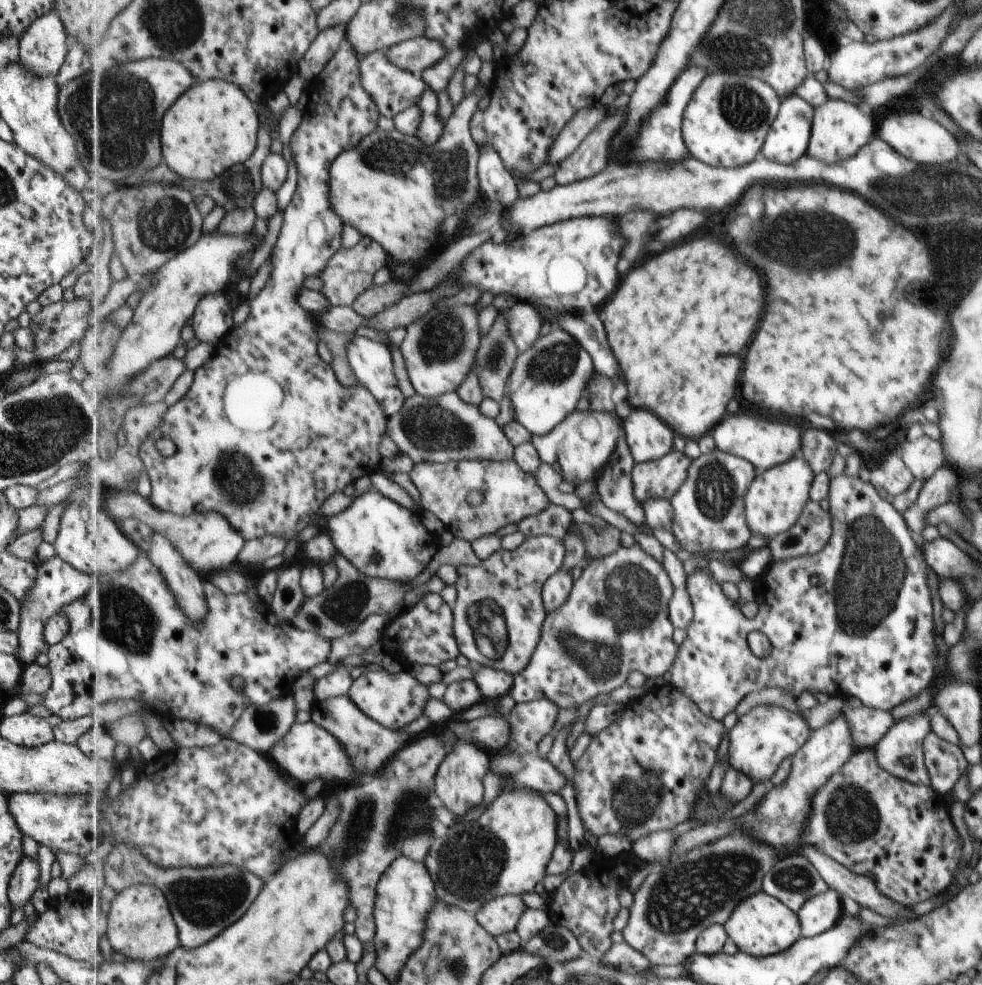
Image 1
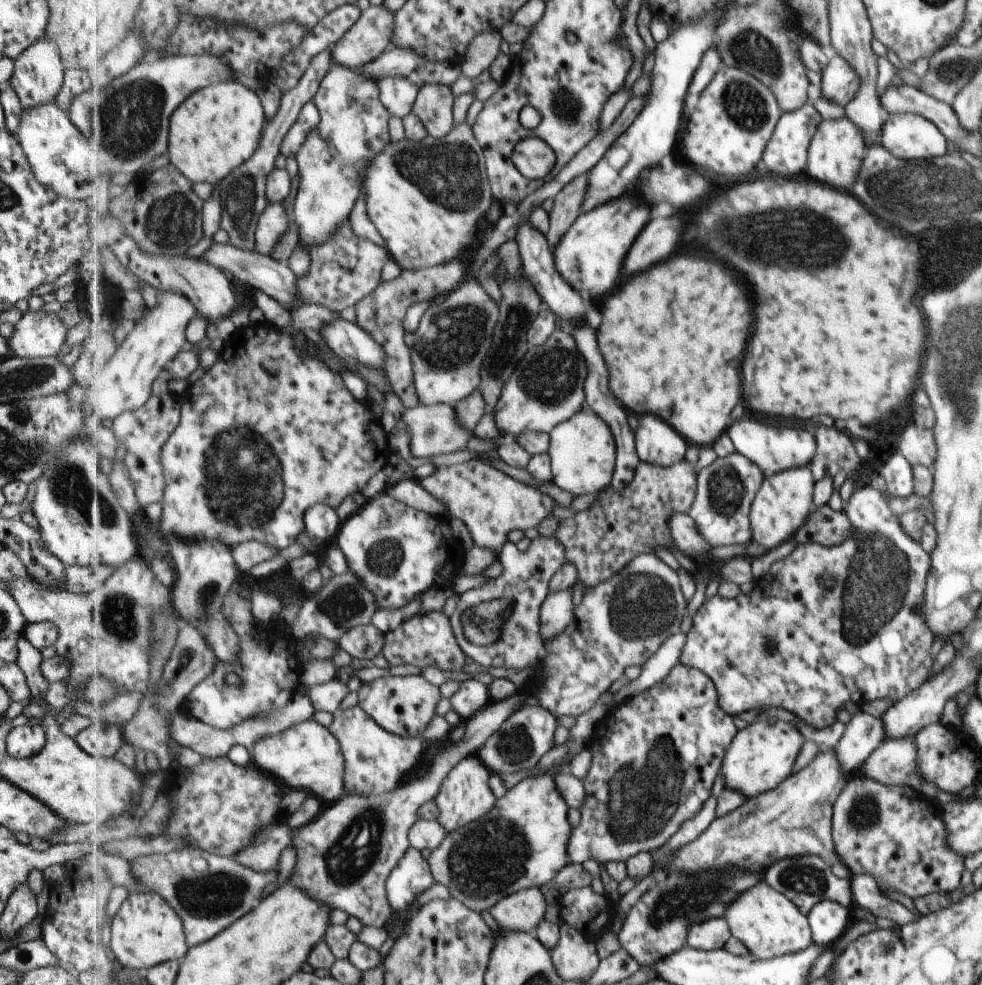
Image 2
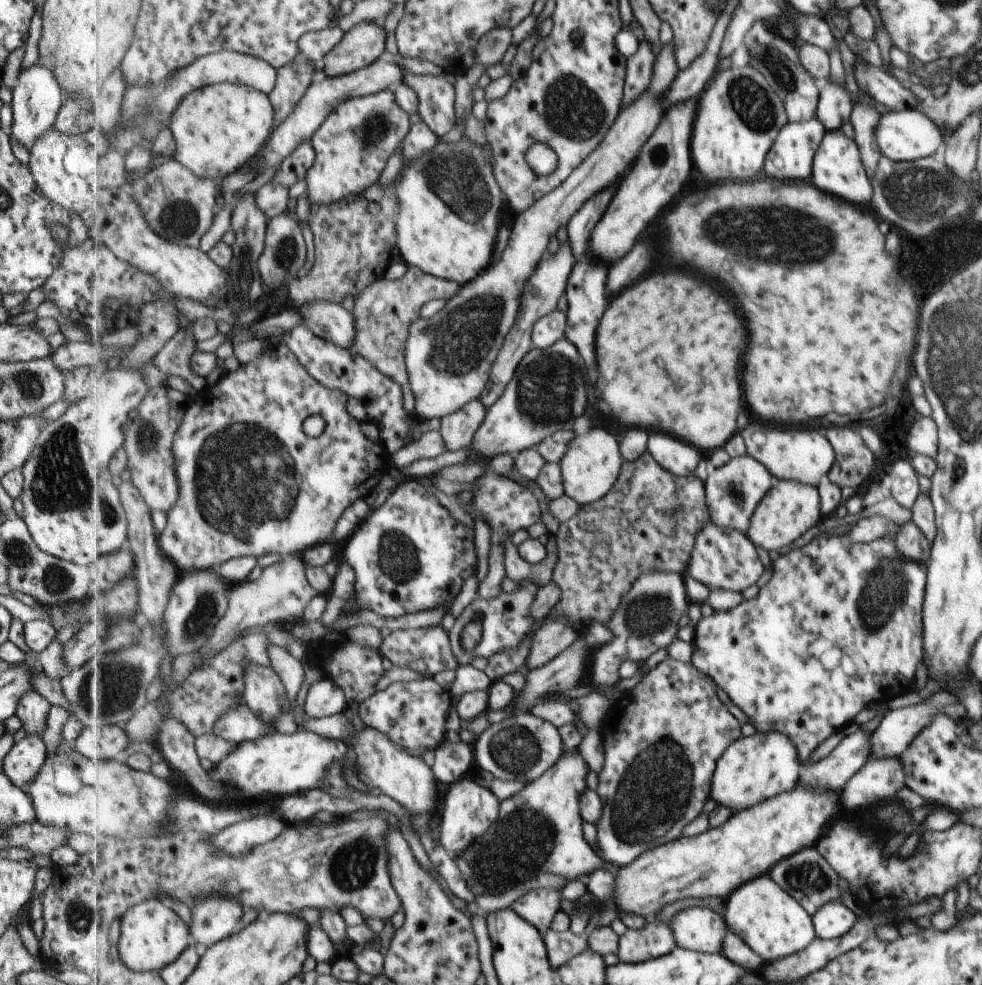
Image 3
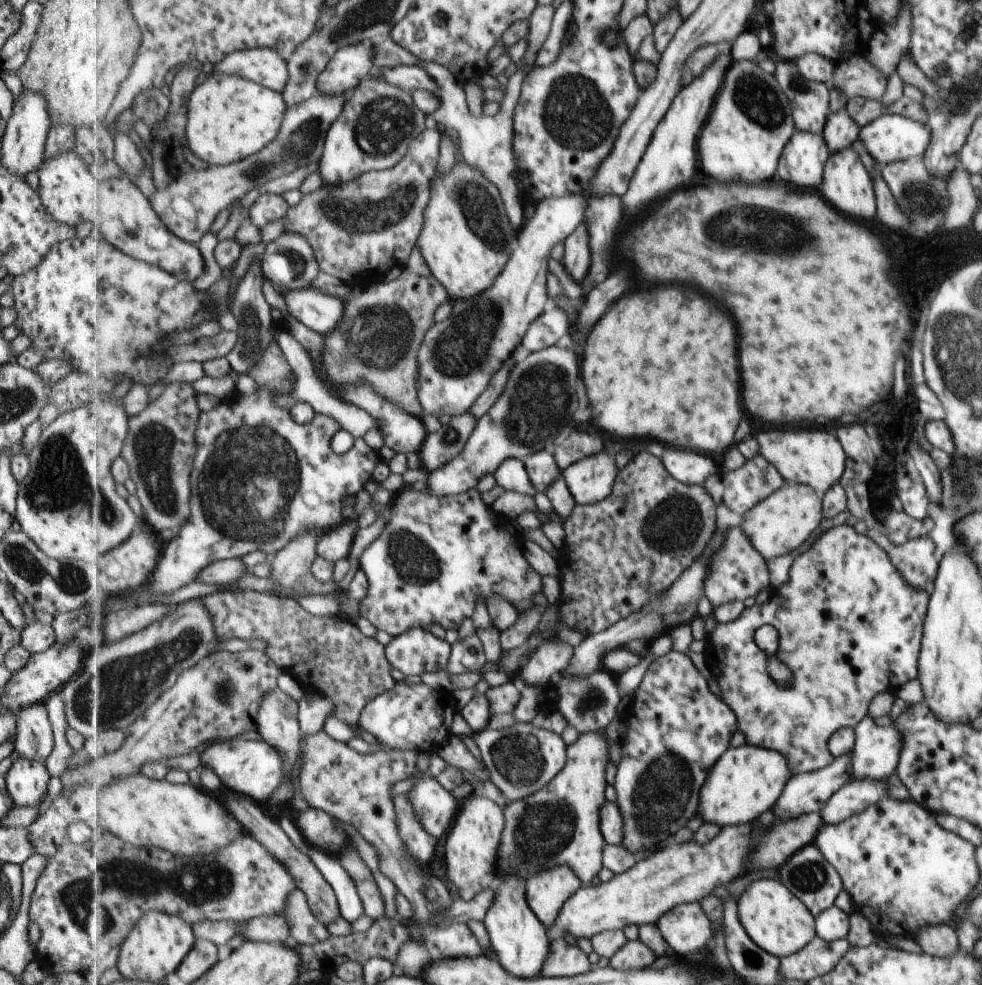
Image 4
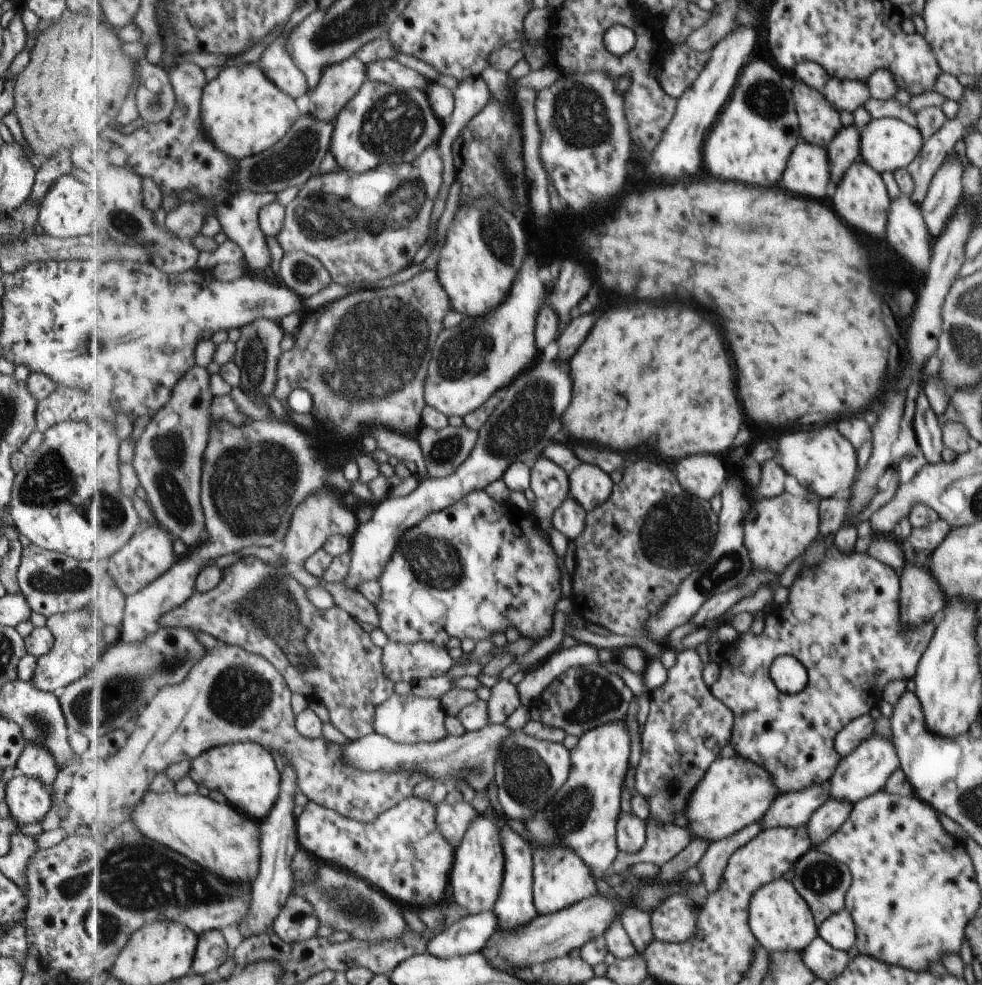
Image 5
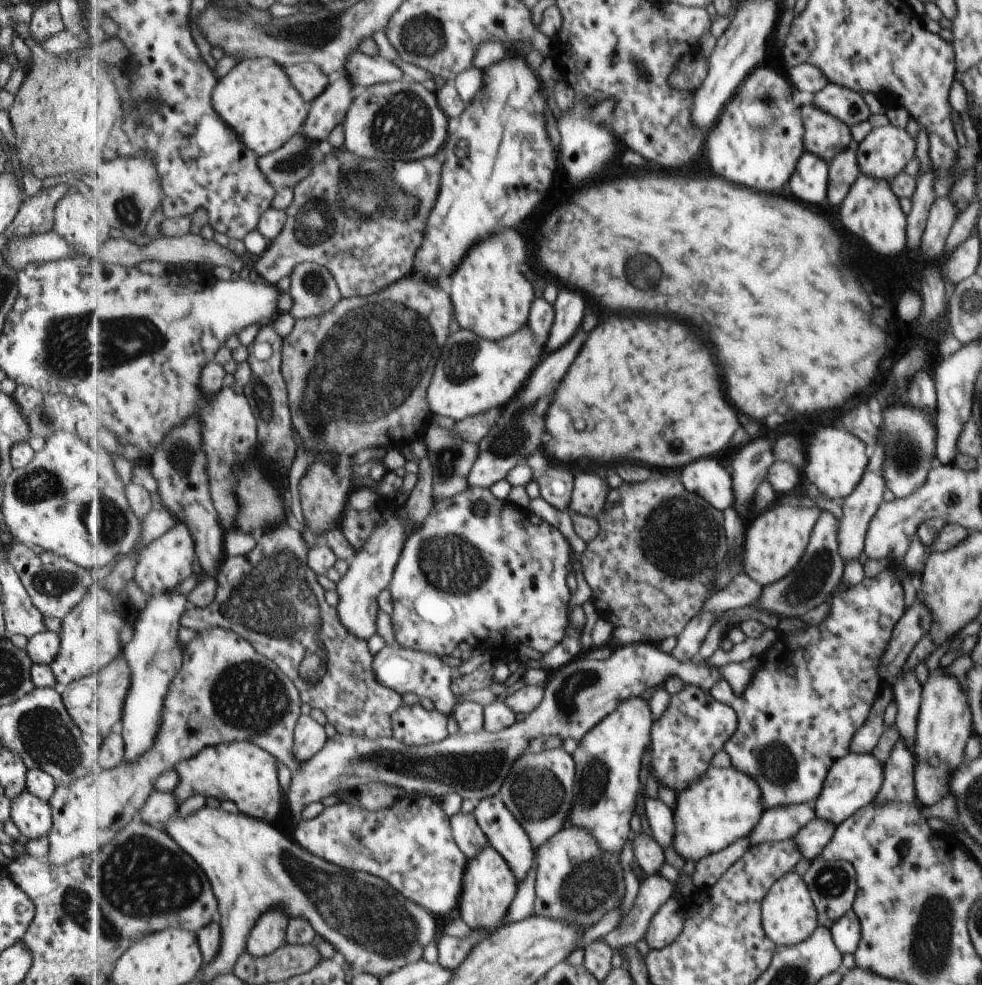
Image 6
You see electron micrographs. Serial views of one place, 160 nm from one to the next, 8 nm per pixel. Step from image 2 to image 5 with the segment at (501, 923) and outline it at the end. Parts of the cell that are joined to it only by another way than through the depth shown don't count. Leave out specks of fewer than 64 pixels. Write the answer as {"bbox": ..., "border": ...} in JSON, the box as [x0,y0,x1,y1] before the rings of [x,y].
{"bbox":[490,798,600,915],"border":[[[491,798],[490,807],[497,815],[505,817],[509,826],[528,840],[533,848],[534,863],[534,901],[539,915],[548,915],[559,912],[578,902],[585,901],[600,894],[598,880],[594,875],[594,870],[587,864],[580,854],[577,854],[571,847],[559,843],[537,842],[530,830],[523,822],[513,820],[504,815],[499,801]]]}

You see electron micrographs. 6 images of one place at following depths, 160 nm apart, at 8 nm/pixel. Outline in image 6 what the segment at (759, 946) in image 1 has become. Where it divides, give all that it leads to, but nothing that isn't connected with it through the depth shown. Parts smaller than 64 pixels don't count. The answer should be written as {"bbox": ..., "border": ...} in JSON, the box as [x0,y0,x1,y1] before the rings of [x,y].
{"bbox":[761,873,818,946],"border":[[[795,873],[782,874],[766,893],[761,904],[761,919],[764,933],[776,946],[797,945],[805,940],[818,925],[816,923],[816,908],[809,896],[804,880]]]}

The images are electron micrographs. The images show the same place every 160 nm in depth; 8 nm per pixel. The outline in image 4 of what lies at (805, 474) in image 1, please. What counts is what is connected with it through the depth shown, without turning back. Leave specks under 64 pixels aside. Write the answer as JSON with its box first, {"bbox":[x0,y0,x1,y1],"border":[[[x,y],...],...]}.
{"bbox":[740,483,821,560],"border":[[[785,483],[770,495],[767,502],[758,502],[759,506],[755,505],[753,510],[749,510],[740,524],[740,528],[747,532],[755,550],[764,560],[783,556],[799,548],[821,520],[821,500],[811,487]]]}

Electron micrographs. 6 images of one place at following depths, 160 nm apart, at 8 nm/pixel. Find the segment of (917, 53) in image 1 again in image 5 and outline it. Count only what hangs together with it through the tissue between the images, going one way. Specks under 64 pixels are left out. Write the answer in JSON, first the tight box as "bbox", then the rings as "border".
{"bbox":[826,127,859,184],"border":[[[843,127],[826,146],[829,184],[837,184],[844,172],[859,158],[859,135],[856,127]]]}

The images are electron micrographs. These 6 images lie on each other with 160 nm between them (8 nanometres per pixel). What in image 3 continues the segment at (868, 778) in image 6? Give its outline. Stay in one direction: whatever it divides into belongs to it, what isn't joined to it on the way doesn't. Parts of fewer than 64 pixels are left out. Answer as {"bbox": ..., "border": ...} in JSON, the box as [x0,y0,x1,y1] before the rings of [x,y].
{"bbox":[869,702,965,758],"border":[[[926,702],[899,709],[889,709],[888,712],[882,716],[879,726],[877,726],[872,733],[869,733],[869,745],[871,746],[871,748],[869,748],[870,758],[899,757],[901,752],[910,744],[910,741],[925,728],[925,726],[928,726],[929,722],[933,720],[933,716],[937,716],[937,714],[943,714],[943,716],[947,716],[947,718],[951,718],[951,720],[957,720],[957,718],[965,717],[965,710],[959,703],[934,707]]]}

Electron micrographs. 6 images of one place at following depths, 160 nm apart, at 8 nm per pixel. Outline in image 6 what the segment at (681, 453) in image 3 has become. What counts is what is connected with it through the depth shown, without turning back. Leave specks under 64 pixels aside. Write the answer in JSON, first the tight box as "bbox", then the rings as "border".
{"bbox":[681,457,736,510],"border":[[[713,457],[686,466],[681,470],[681,477],[687,490],[707,498],[719,510],[730,509],[736,504],[733,477]]]}

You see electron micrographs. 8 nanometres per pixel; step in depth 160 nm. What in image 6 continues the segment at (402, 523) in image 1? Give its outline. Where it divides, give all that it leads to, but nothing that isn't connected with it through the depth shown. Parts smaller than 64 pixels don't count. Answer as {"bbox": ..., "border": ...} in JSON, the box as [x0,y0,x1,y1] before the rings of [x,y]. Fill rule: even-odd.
{"bbox":[390,486,580,657],"border":[[[471,486],[465,493],[458,494],[453,499],[445,499],[434,503],[431,514],[426,518],[423,526],[411,534],[406,540],[402,557],[398,562],[397,568],[394,572],[393,580],[391,581],[390,588],[393,600],[394,600],[394,613],[392,621],[396,630],[396,637],[398,644],[404,646],[406,649],[413,649],[424,653],[431,653],[440,657],[446,657],[453,654],[453,650],[461,644],[466,642],[473,647],[475,652],[479,653],[493,653],[500,649],[501,640],[509,642],[509,644],[515,644],[520,646],[524,644],[541,653],[549,652],[553,650],[559,642],[563,642],[563,638],[566,638],[565,632],[567,632],[567,626],[569,626],[569,602],[571,602],[571,590],[569,590],[569,584],[567,584],[567,578],[569,574],[573,573],[573,560],[571,560],[571,554],[579,561],[580,556],[574,554],[571,551],[571,544],[569,540],[551,523],[543,520],[539,515],[536,515],[529,508],[519,508],[511,501],[498,499],[491,489],[486,489],[478,486]],[[481,500],[481,502],[487,502],[488,512],[484,517],[476,513],[474,508],[475,502]]]}

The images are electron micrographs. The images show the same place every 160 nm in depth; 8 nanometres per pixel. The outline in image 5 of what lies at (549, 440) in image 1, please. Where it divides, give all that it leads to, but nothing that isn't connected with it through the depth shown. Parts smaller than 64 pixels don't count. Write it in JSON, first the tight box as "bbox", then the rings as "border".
{"bbox":[569,463,615,512],"border":[[[583,463],[569,476],[571,496],[587,512],[605,504],[614,492],[615,483],[599,465]]]}

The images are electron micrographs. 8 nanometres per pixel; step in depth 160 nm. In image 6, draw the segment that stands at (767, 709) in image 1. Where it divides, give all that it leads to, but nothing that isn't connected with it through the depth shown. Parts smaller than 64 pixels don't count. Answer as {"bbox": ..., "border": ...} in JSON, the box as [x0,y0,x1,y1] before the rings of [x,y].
{"bbox":[673,766,765,866],"border":[[[711,766],[697,782],[685,787],[677,795],[673,846],[688,866],[726,849],[739,839],[749,837],[765,812],[765,804],[755,779],[733,766]]]}

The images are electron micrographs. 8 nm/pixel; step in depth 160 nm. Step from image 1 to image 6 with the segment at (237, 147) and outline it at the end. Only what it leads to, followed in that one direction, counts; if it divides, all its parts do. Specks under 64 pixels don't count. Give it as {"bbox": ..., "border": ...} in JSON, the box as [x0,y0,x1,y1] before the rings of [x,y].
{"bbox":[212,57,310,156],"border":[[[259,57],[256,59],[245,59],[236,65],[223,77],[218,79],[212,96],[213,106],[219,116],[240,134],[242,141],[255,154],[262,156],[274,153],[285,146],[297,132],[303,129],[307,117],[310,116],[310,103],[303,98],[298,88],[291,82],[285,67],[275,59],[269,57]]]}

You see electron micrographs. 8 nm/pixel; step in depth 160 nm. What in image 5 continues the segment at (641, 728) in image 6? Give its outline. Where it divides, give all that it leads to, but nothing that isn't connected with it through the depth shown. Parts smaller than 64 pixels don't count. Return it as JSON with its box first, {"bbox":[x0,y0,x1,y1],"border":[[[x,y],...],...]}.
{"bbox":[523,719,631,901],"border":[[[624,719],[602,724],[587,731],[571,751],[574,766],[570,780],[557,793],[556,800],[523,824],[537,842],[571,847],[594,870],[600,894],[612,901],[618,896],[609,882],[602,880],[619,856],[618,822],[622,816],[621,794],[631,760],[631,734]]]}

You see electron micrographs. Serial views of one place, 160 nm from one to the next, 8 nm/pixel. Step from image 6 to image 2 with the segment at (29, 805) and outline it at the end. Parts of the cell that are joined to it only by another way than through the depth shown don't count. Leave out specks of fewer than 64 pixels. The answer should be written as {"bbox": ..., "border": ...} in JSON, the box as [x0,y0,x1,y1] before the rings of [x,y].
{"bbox":[5,725,45,758],"border":[[[20,725],[11,727],[5,736],[5,751],[13,758],[28,758],[41,751],[45,734],[41,726]]]}

